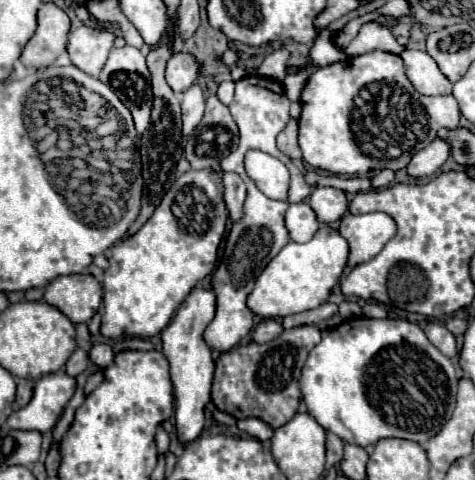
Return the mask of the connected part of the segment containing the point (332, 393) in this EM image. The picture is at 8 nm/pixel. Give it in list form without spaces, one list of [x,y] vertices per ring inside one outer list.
[[[353,318],[337,328],[323,332],[323,340],[309,352],[299,380],[309,414],[343,442],[369,446],[383,438],[407,438],[427,442],[451,418],[457,394],[457,374],[447,356],[443,356],[425,336],[425,332],[401,318]]]

